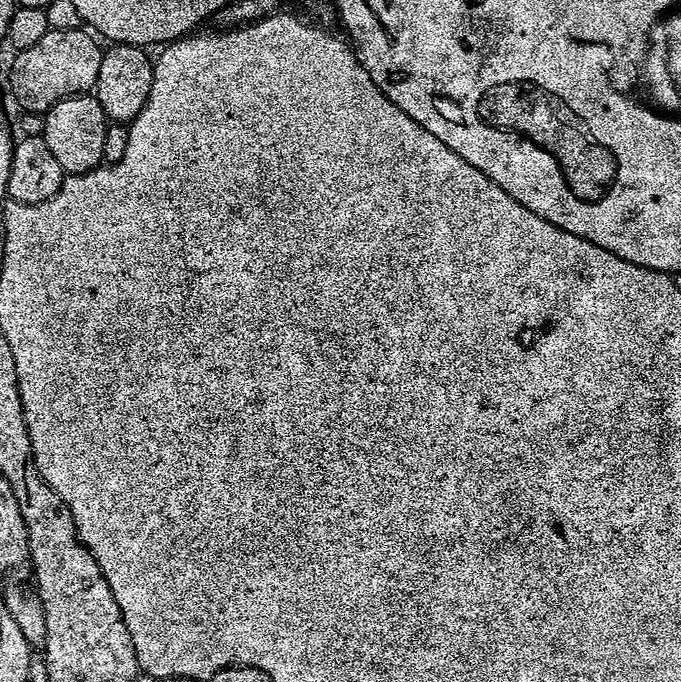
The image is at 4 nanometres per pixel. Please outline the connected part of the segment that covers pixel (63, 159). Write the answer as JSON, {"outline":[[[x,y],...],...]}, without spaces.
{"outline":[[[85,94],[66,98],[43,113],[43,118],[44,141],[46,146],[50,146],[54,158],[58,158],[58,166],[62,166],[65,174],[77,176],[100,167],[110,121],[100,103],[96,101],[95,95]]]}

